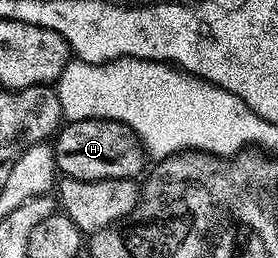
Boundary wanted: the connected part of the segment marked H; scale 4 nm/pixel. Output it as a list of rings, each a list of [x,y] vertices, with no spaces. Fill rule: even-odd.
[[[111,119],[67,122],[57,132],[52,146],[55,168],[68,179],[79,179],[80,181],[137,180],[148,167],[148,156],[142,142],[138,140],[138,134],[128,125]]]

